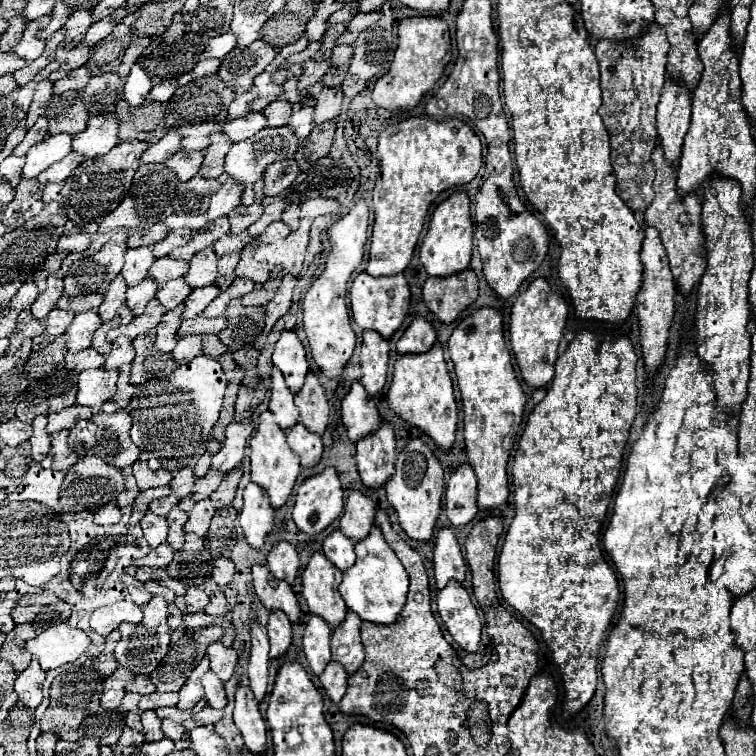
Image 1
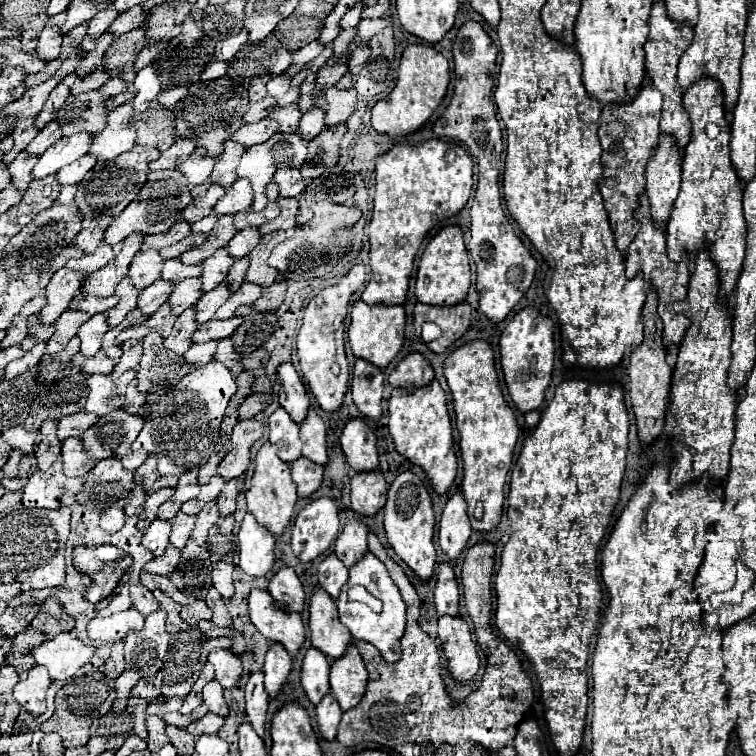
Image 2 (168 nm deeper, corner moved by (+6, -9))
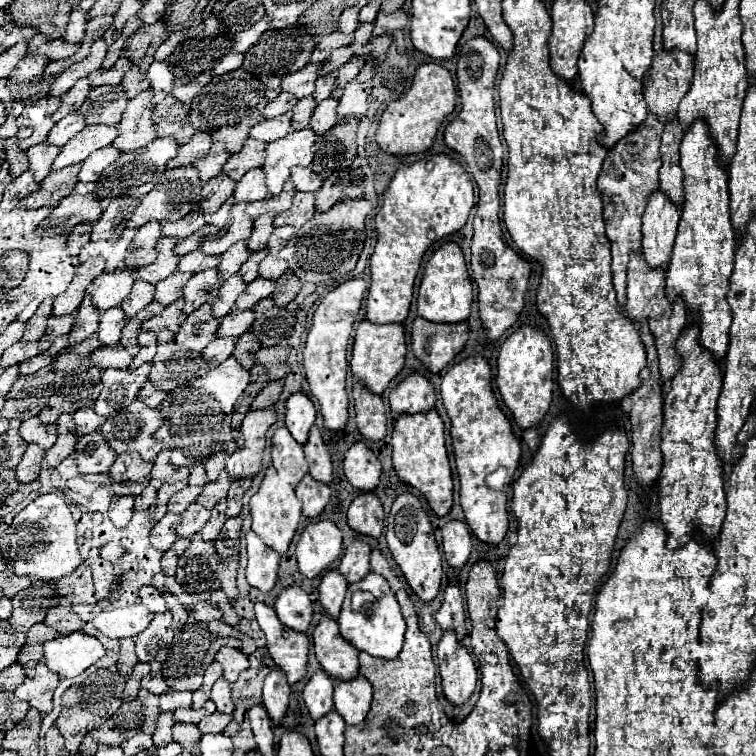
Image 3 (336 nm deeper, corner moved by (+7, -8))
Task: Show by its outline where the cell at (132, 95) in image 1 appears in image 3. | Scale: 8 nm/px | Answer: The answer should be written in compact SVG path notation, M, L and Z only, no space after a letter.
M153 61L147 77L151 81L151 89L153 89L153 103L161 103L161 99L165 99L171 91L173 91L173 81L175 81L175 71L171 67L169 61Z

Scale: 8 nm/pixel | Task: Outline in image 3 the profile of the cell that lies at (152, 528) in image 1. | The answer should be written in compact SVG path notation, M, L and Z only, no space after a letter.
M167 513L161 521L155 523L153 531L151 531L151 545L161 549L161 551L169 551L171 545L177 539L175 527L181 523L181 515L177 513Z

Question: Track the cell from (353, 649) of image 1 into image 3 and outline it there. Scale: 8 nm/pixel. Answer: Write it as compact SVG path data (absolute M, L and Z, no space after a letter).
M361 675L353 679L353 683L337 683L335 687L335 711L345 719L347 725L357 725L361 723L371 705L371 695L373 689Z

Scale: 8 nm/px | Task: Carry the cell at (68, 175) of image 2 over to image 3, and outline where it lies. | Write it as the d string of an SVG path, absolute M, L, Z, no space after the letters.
M105 147L105 149L101 149L101 151L95 151L93 155L89 155L89 159L83 161L83 167L81 167L81 171L79 171L79 181L85 181L85 183L87 183L87 181L91 181L91 183L99 181L99 179L101 179L101 173L103 173L113 161L117 161L119 155L121 155L121 151L115 149L115 147Z

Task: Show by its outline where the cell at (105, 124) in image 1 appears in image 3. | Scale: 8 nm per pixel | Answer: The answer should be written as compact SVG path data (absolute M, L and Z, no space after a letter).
M147 89L129 101L127 111L119 123L121 135L113 141L113 147L127 153L145 147L147 143L157 139L155 121L153 121L155 103L151 99L153 99L153 91Z

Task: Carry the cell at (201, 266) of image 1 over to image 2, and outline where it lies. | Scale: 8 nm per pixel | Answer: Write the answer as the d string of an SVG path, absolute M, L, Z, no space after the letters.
M220 248L210 258L206 258L202 262L202 276L200 276L202 290L208 292L208 290L216 288L218 284L222 284L226 274L228 274L228 270L230 270L230 266L232 266L232 262L234 262L234 258L228 256L226 248Z

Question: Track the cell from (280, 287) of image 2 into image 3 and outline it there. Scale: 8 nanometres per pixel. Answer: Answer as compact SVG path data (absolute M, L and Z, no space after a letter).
M287 271L281 279L277 279L275 285L277 287L275 287L275 293L271 295L271 299L283 307L289 305L297 297L297 293L301 291L301 281L291 271Z

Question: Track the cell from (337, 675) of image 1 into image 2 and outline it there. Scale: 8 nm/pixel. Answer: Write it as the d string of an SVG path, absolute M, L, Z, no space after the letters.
M328 692L322 702L316 706L316 720L318 720L318 728L322 732L322 736L326 740L334 740L336 738L336 728L342 716L342 708L338 704L338 700L334 698L332 692Z

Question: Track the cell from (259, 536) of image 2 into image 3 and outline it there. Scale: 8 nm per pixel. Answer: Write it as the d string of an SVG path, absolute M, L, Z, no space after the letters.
M253 531L247 533L247 581L251 587L259 589L261 593L269 593L277 583L277 569L279 569L279 555L273 553L265 543L253 535Z

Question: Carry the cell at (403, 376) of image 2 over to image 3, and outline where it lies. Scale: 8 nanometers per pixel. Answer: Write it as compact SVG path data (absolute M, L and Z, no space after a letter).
M409 375L401 381L389 395L389 405L393 413L393 421L399 419L403 413L427 413L435 407L437 395L433 385L423 375Z

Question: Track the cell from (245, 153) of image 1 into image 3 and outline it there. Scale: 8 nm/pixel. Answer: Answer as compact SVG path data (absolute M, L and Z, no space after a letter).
M301 129L301 131L291 131L285 139L277 139L277 141L267 145L267 149L265 149L265 165L263 167L265 167L267 187L269 187L271 195L281 193L285 181L291 175L291 167L295 167L295 165L303 165L303 167L311 165L311 161L313 161L311 147L315 145L315 139L317 139L317 135L315 135L313 129Z

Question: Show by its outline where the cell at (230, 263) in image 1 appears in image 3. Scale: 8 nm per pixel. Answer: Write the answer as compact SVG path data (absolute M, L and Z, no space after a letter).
M259 251L259 253L251 253L251 257L247 259L247 263L241 267L241 271L239 271L239 275L243 277L243 281L245 283L251 283L259 273L257 273L257 269L259 269L259 263L261 263L261 259L265 257L265 251Z

